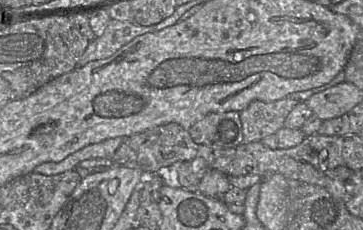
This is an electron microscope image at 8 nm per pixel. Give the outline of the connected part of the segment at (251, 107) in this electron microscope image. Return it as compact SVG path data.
M294 98L272 102L256 100L240 111L243 142L261 141L284 127L290 111L299 103Z

